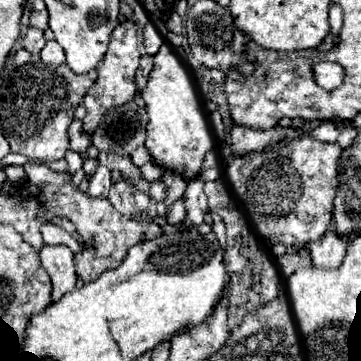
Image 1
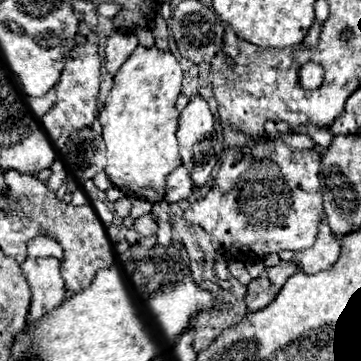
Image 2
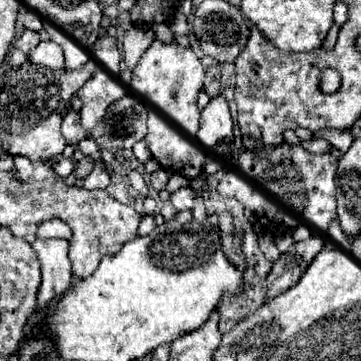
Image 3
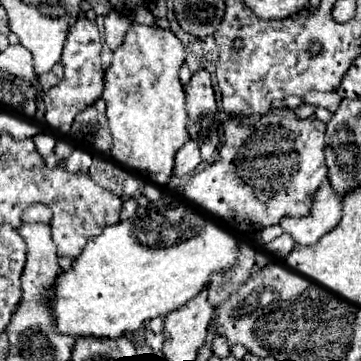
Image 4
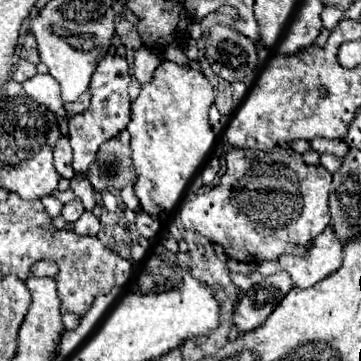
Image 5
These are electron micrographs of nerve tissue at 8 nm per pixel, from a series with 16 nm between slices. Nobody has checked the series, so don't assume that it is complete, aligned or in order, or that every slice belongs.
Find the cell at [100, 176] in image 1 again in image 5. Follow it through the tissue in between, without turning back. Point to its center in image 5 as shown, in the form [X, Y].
[89, 225]

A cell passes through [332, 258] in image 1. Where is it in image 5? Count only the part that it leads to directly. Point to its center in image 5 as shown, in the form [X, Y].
[325, 254]

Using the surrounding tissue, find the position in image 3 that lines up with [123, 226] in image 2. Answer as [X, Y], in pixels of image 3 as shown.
[159, 201]

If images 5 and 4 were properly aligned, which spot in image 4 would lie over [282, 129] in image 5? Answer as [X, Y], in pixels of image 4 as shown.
[275, 89]

